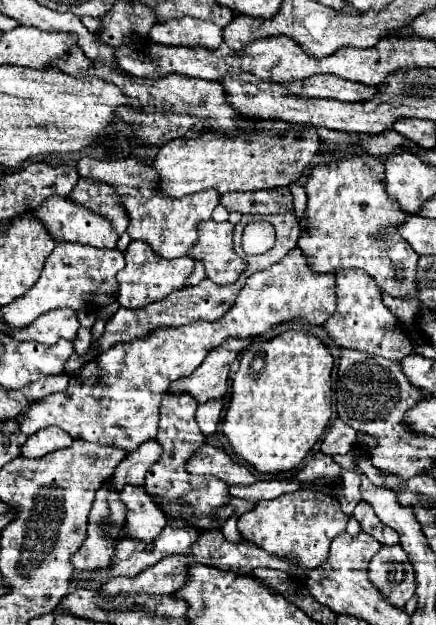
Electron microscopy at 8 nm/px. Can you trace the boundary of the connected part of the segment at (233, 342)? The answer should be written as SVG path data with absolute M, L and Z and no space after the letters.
M230 338L228 342L220 344L216 350L208 352L206 360L190 376L176 380L166 394L174 396L178 392L188 392L198 404L214 398L224 398L224 394L228 392L230 364L248 346L248 342L250 340Z

